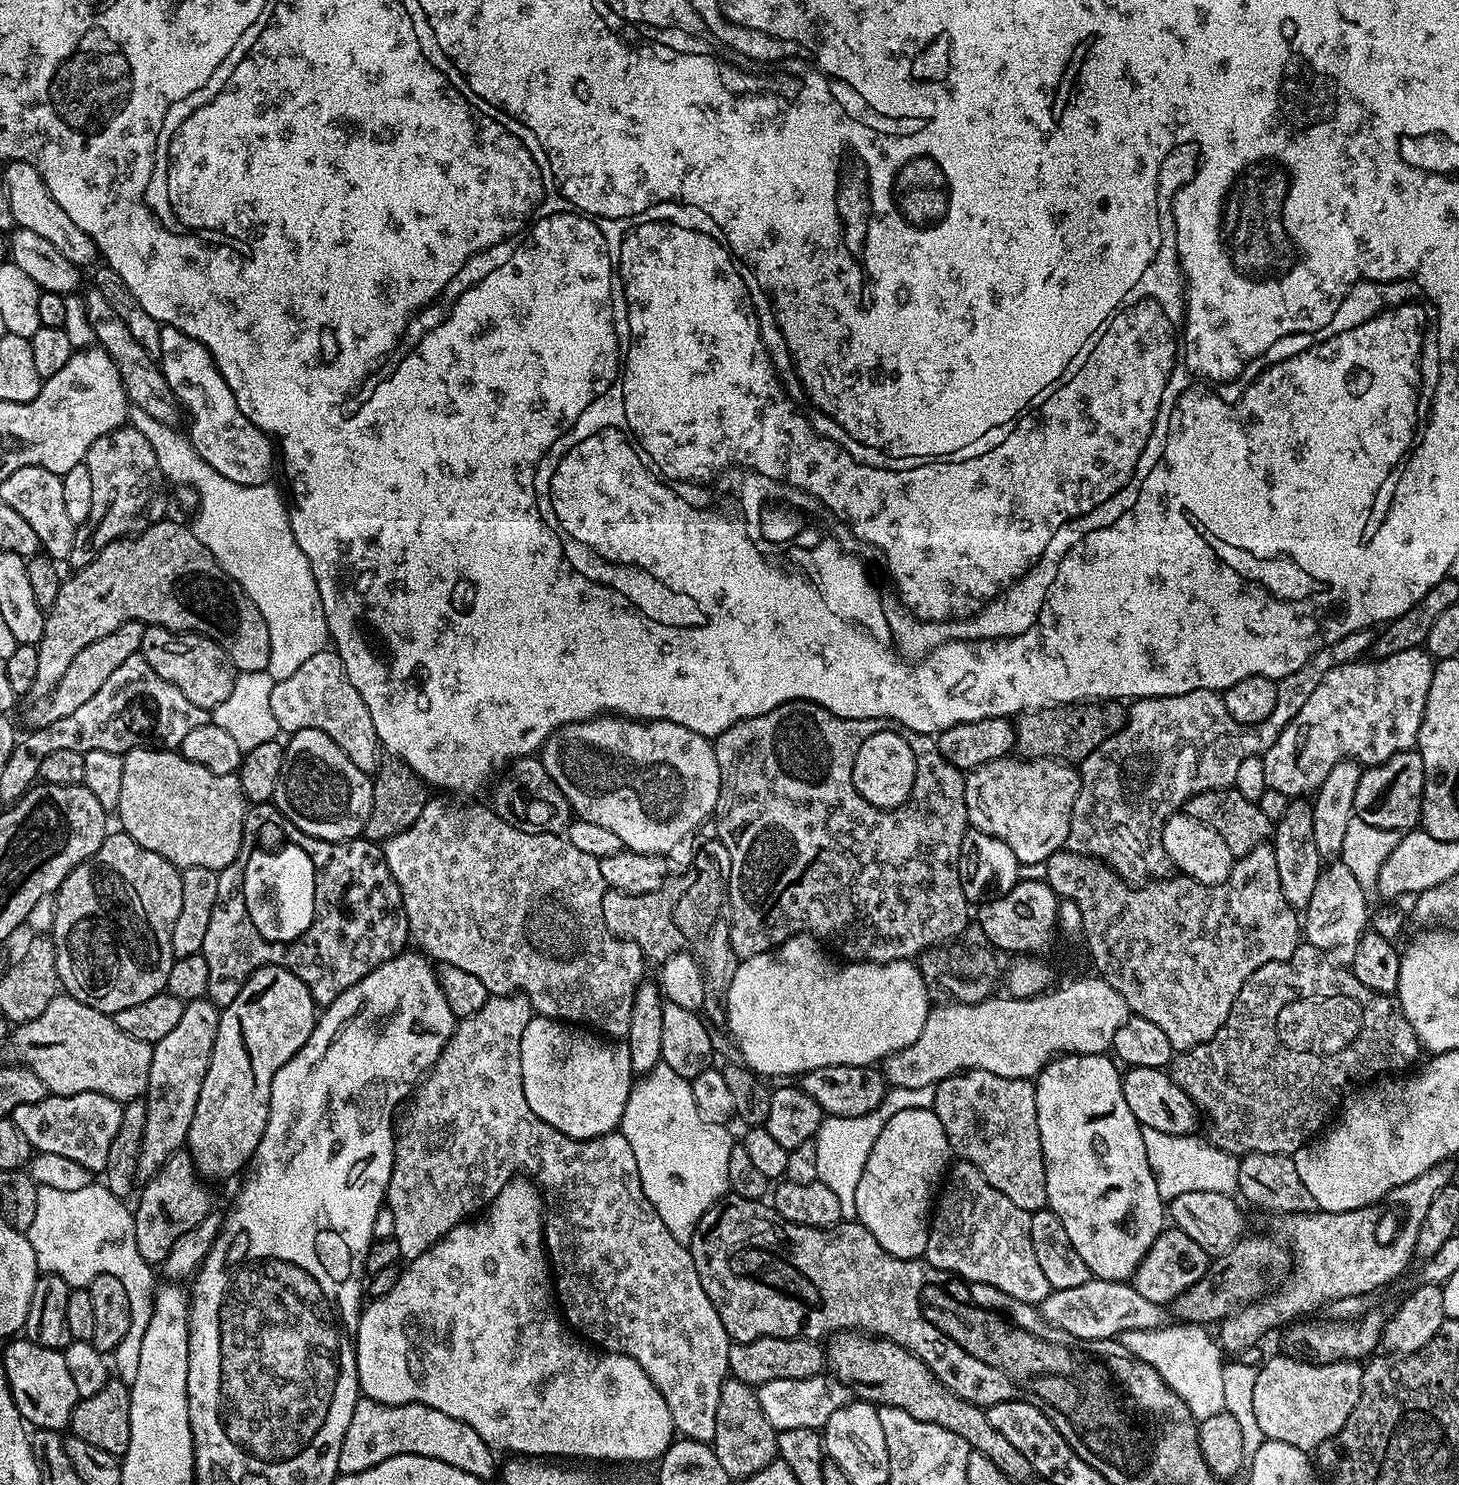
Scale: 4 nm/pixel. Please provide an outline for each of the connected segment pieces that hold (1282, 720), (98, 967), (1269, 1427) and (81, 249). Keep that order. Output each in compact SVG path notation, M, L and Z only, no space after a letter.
M1363 628L1318 650L1318 654L1314 654L1306 666L1294 670L1294 674L1286 674L1286 678L1278 681L1278 706L1274 706L1274 714L1255 726L1232 720L1224 705L1223 695L1210 690L1190 690L1190 694L1133 699L1127 709L1122 730L1118 730L1114 738L1106 738L1098 750L1079 761L1080 789L1070 814L1067 851L1082 852L1086 856L1103 860L1112 871L1133 886L1149 878L1163 877L1170 868L1160 833L1164 823L1181 811L1193 796L1233 787L1238 766L1246 758L1267 752L1278 734L1282 734L1282 730L1292 721L1294 714L1302 710L1310 694L1314 694L1318 682L1322 682L1322 678L1326 678L1334 666L1351 664L1353 660L1361 659L1371 649L1373 639L1373 633Z
M122 830L109 831L99 850L89 860L83 860L77 868L70 870L60 889L54 893L56 909L52 912L50 931L56 947L60 987L67 995L94 1010L114 1014L165 991L174 959L171 938L178 914L182 911L180 873L181 869L162 858L162 854L138 846L138 842Z
M1291 1354L1283 1355L1269 1355L1259 1367L1254 1389L1254 1417L1265 1440L1286 1442L1286 1446L1298 1446L1298 1450L1311 1453L1346 1426L1346 1418L1350 1418L1360 1401L1364 1369L1355 1360L1318 1364Z
M14 160L5 163L3 168L2 186L8 195L12 219L16 228L34 230L34 234L39 234L41 238L46 238L48 242L53 243L66 258L70 258L70 262L75 264L87 266L87 264L98 260L96 241L82 230L78 230L77 224L68 217L66 210L62 210L62 206L58 206L58 202L54 202L46 182L42 182L40 172L34 170L34 166L30 166L30 162Z

